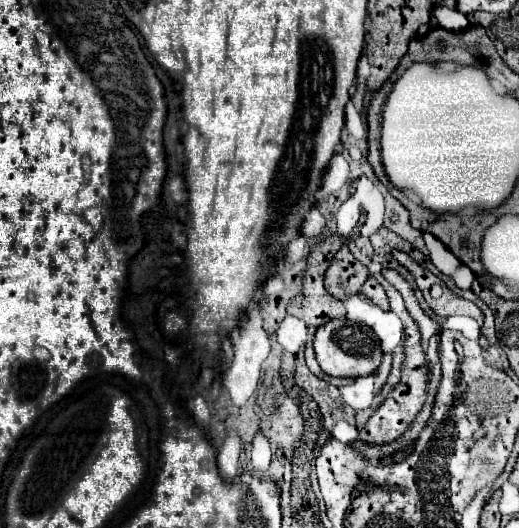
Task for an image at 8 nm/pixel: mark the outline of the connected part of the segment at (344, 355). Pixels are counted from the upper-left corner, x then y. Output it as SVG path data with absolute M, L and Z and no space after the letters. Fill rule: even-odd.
M346 318L330 320L324 326L320 326L314 338L314 350L316 350L316 360L320 368L328 376L342 376L342 378L370 376L380 366L380 360L382 360L382 348L374 330L364 324L350 322Z

